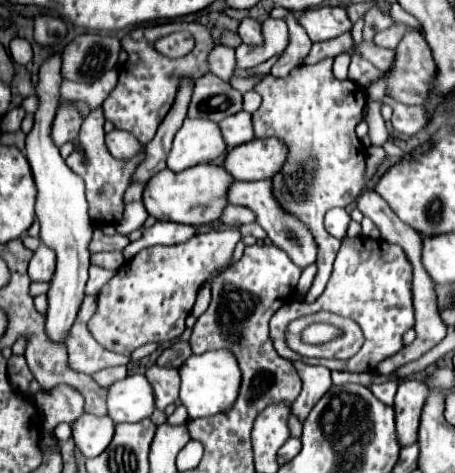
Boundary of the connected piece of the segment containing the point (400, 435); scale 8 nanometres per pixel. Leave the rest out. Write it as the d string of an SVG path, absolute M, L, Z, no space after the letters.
M403 381L399 383L397 395L395 395L395 429L397 429L397 441L401 447L409 447L417 441L419 431L419 419L423 405L429 397L429 389L421 381Z

